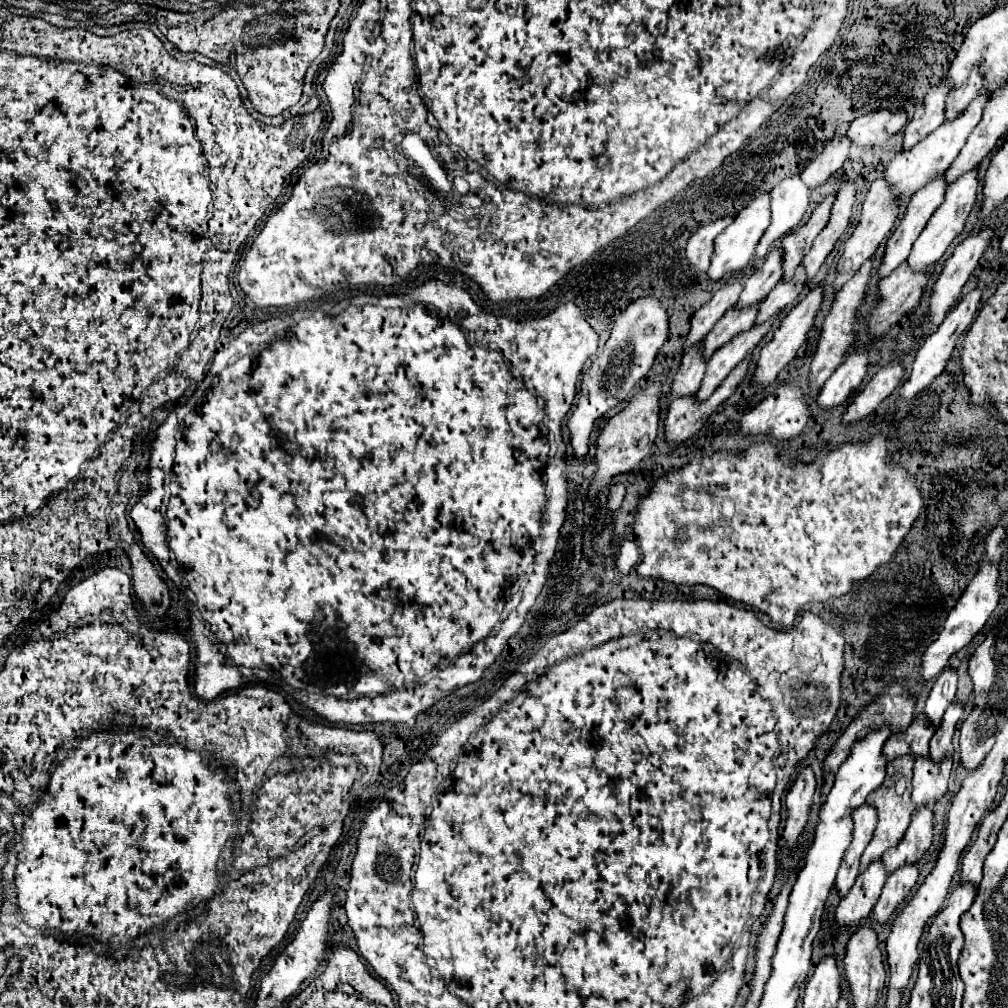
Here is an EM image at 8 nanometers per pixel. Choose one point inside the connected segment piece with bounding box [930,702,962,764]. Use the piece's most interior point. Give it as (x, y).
(941, 747)

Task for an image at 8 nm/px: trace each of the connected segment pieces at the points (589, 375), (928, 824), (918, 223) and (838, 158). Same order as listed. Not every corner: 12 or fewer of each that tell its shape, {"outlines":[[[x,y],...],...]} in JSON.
{"outlines":[[[656,298],[634,300],[584,370],[568,418],[584,460],[594,422],[628,400],[668,338]],[[932,808],[912,814],[904,840],[882,856],[890,876],[932,844]],[[944,176],[912,196],[886,240],[878,276],[890,276],[944,200]],[[840,130],[800,174],[816,190],[842,170],[848,138]]]}

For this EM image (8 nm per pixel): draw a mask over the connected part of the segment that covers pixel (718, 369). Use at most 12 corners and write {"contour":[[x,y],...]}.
{"contour":[[772,324],[750,328],[708,362],[702,402],[760,344]]}

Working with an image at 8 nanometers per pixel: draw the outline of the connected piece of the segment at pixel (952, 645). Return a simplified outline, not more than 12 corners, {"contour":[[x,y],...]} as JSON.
{"contour":[[1002,524],[986,536],[978,574],[926,648],[932,680],[984,628],[998,606]]}

